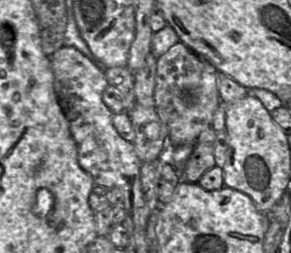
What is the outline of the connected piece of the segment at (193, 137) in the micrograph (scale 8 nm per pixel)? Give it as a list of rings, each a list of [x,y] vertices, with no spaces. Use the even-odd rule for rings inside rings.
[[[181,41],[157,59],[155,108],[168,128],[170,148],[196,143],[200,133],[212,127],[215,110],[221,103],[217,74],[217,69],[207,58]]]

